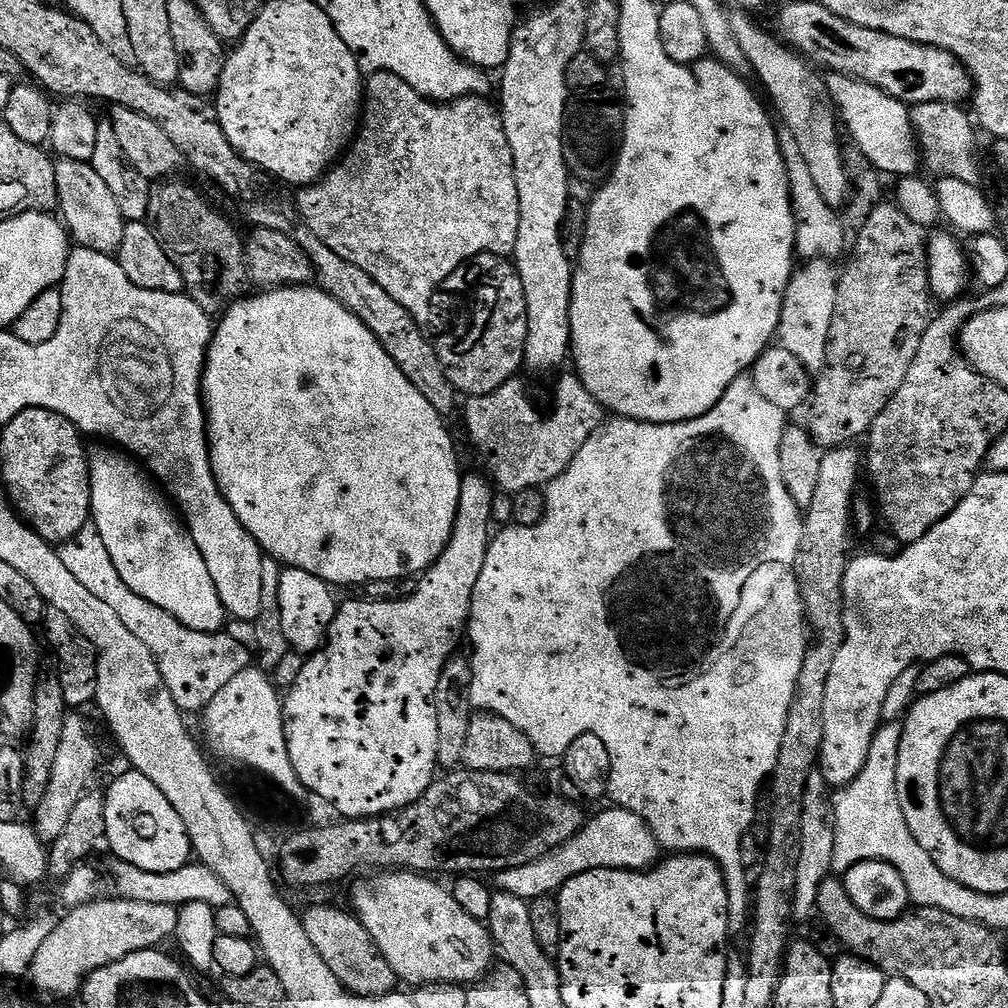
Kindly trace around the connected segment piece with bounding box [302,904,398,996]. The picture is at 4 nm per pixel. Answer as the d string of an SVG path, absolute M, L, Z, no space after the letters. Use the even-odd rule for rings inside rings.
M320 904L303 913L302 919L306 935L310 942L314 942L314 950L322 954L322 962L334 970L334 978L338 978L347 992L355 996L387 996L397 987L398 981L394 970L390 970L390 962L386 962L362 922L351 911L343 912L340 908Z

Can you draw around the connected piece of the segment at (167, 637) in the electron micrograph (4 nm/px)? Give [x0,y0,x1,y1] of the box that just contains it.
[58,526,254,714]

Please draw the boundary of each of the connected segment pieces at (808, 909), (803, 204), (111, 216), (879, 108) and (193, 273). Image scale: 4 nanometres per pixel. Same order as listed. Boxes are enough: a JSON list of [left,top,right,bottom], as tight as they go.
[[793,770,835,921],[779,127,846,261],[55,158,126,256],[827,72,922,178],[147,178,249,314]]

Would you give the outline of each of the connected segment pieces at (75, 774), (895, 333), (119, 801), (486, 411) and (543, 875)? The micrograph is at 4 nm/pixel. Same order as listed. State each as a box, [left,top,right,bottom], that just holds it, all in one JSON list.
[[34,714,100,842],[806,202,930,450],[104,771,194,872],[464,374,606,494],[495,806,662,901]]

